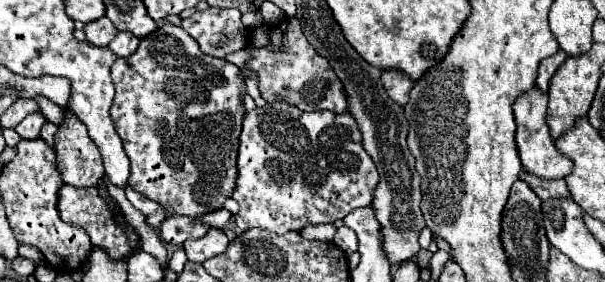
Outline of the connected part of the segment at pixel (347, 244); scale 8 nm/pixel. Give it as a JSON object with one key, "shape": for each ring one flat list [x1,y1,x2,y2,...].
{"shape":[[341,226,337,232,335,232,335,238,333,238,335,246,341,248,345,254,353,254,357,250,357,236,353,234,353,230]]}

